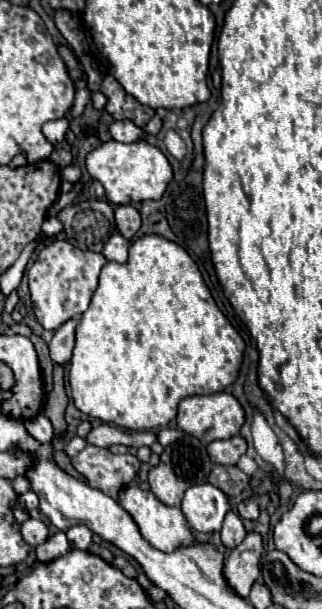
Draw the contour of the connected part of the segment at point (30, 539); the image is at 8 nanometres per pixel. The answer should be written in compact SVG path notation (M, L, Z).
M32 517L22 525L22 537L32 547L42 545L48 539L48 527L38 517Z

